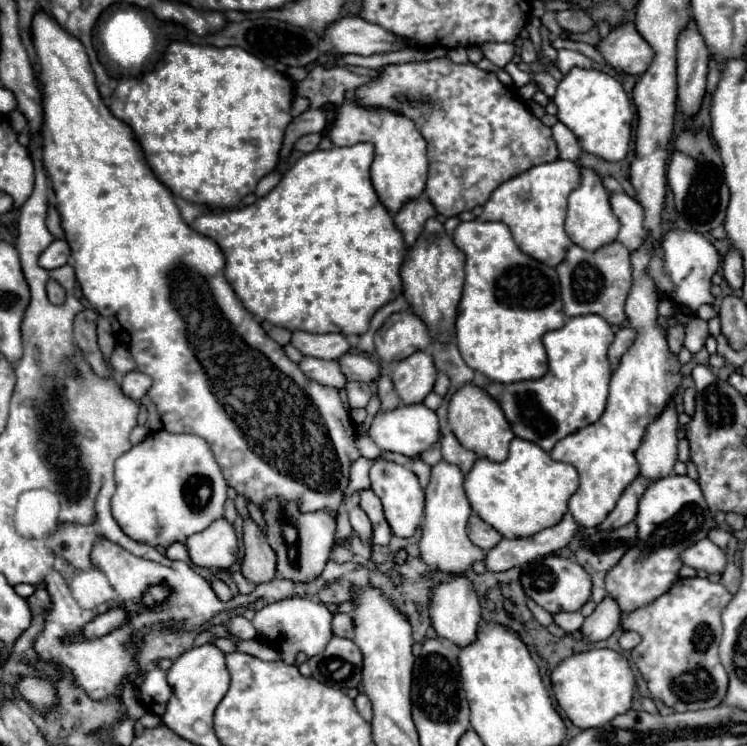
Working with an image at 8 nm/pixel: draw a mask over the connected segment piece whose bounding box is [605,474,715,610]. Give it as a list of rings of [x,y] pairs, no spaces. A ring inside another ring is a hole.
[[[677,474],[661,478],[645,490],[635,522],[639,526],[639,546],[633,546],[619,564],[609,570],[605,580],[607,592],[619,602],[621,610],[635,610],[635,606],[645,606],[659,598],[659,594],[665,594],[671,582],[679,578],[679,552],[707,538],[709,530],[715,528],[697,480]]]

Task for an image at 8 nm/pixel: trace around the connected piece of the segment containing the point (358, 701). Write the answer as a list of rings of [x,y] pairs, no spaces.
[[[359,694],[359,696],[355,698],[355,706],[357,706],[359,714],[369,722],[369,720],[371,720],[371,702],[369,702],[369,698],[367,698],[365,694]]]

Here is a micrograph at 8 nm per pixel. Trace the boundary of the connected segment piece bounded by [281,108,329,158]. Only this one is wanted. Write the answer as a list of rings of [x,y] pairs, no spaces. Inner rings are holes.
[[[309,108],[301,116],[293,118],[293,122],[291,122],[291,126],[287,128],[287,134],[285,134],[281,158],[289,156],[289,152],[293,150],[293,144],[297,142],[297,138],[301,138],[305,134],[311,134],[311,132],[325,132],[327,124],[329,124],[327,114],[321,108]]]

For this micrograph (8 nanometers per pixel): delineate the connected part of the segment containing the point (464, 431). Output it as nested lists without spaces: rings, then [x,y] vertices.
[[[467,384],[465,388],[457,390],[449,400],[449,416],[447,426],[459,440],[459,444],[481,458],[491,462],[503,462],[509,454],[509,444],[513,440],[513,432],[509,422],[503,418],[503,410],[499,410],[497,402],[491,402],[487,394],[483,394],[481,386]]]

